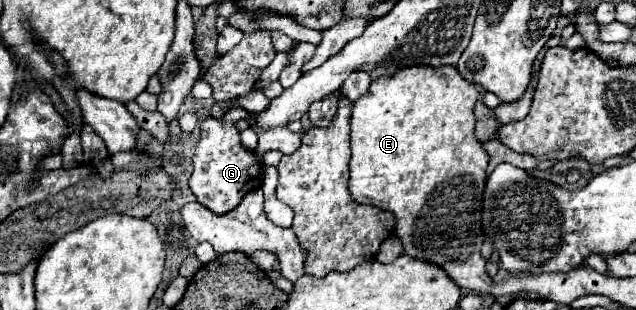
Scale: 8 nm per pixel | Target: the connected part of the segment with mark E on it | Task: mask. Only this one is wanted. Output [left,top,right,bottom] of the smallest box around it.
[350,66,494,294]

